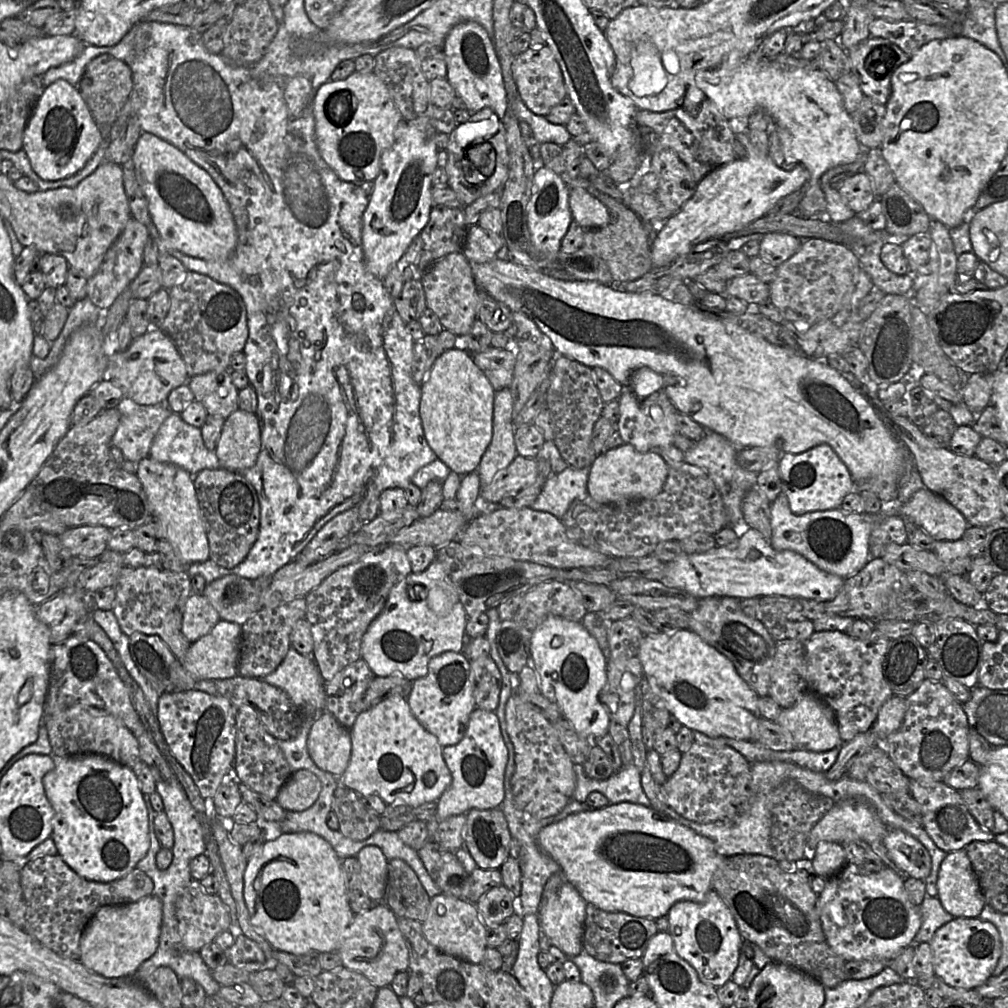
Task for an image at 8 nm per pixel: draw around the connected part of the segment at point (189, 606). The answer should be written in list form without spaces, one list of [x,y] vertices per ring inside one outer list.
[[[192,593],[183,611],[182,633],[193,643],[208,634],[220,620],[218,612],[204,595]]]

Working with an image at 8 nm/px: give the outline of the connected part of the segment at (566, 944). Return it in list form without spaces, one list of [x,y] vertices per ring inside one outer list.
[[[567,880],[554,896],[541,898],[538,910],[541,933],[567,956],[576,956],[584,949],[586,905],[578,890]]]

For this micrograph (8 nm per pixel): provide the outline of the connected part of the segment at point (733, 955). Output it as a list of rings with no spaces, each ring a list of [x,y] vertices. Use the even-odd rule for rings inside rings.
[[[711,889],[703,902],[679,901],[667,914],[676,953],[688,962],[706,985],[718,988],[731,980],[744,939],[728,906]]]

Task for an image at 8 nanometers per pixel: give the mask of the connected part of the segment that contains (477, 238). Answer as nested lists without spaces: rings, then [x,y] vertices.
[[[478,224],[467,230],[466,241],[462,253],[471,264],[481,264],[496,258],[496,254],[506,244],[502,234],[488,234]]]

